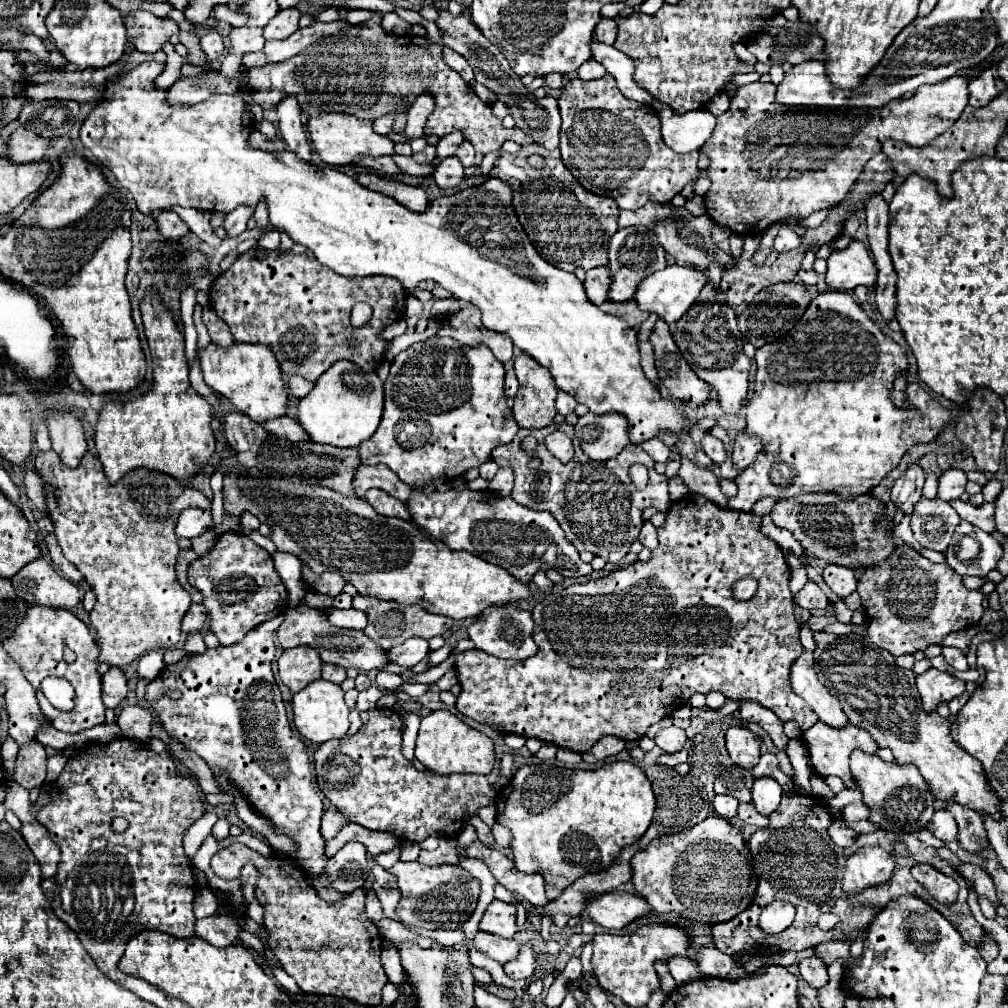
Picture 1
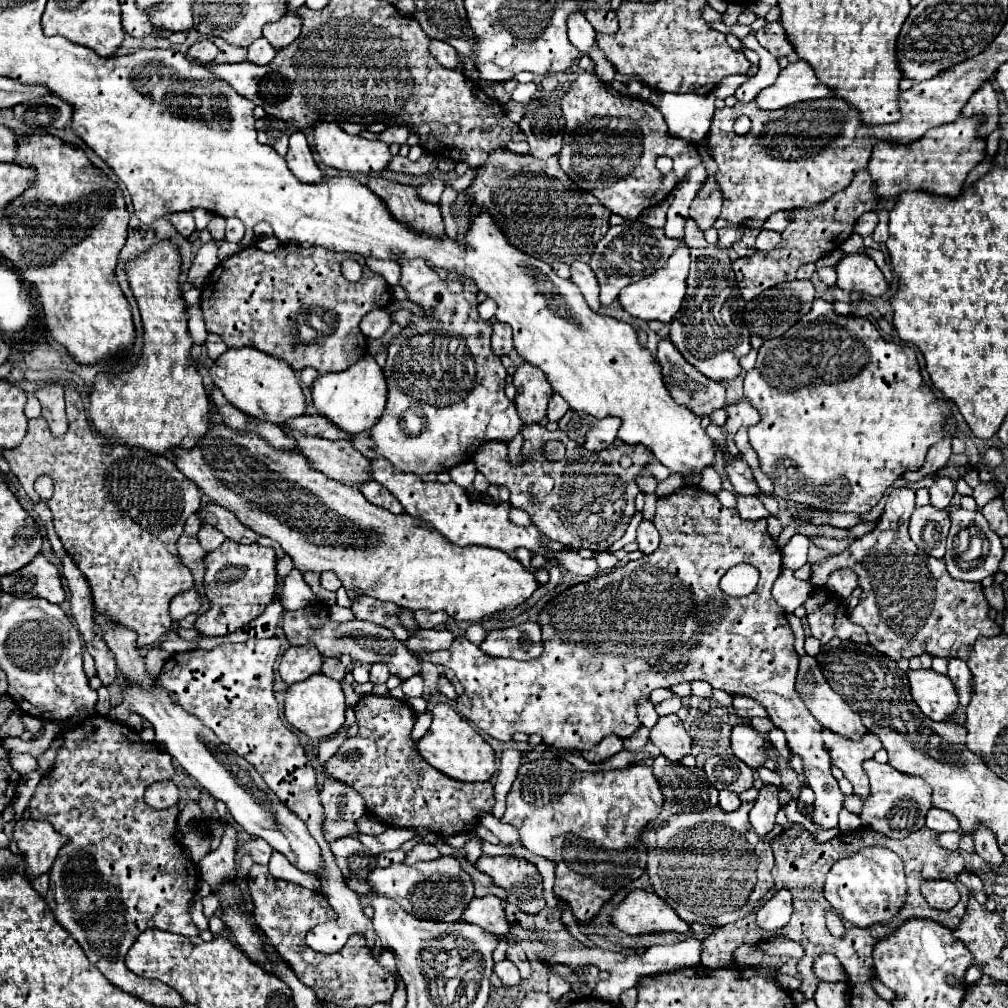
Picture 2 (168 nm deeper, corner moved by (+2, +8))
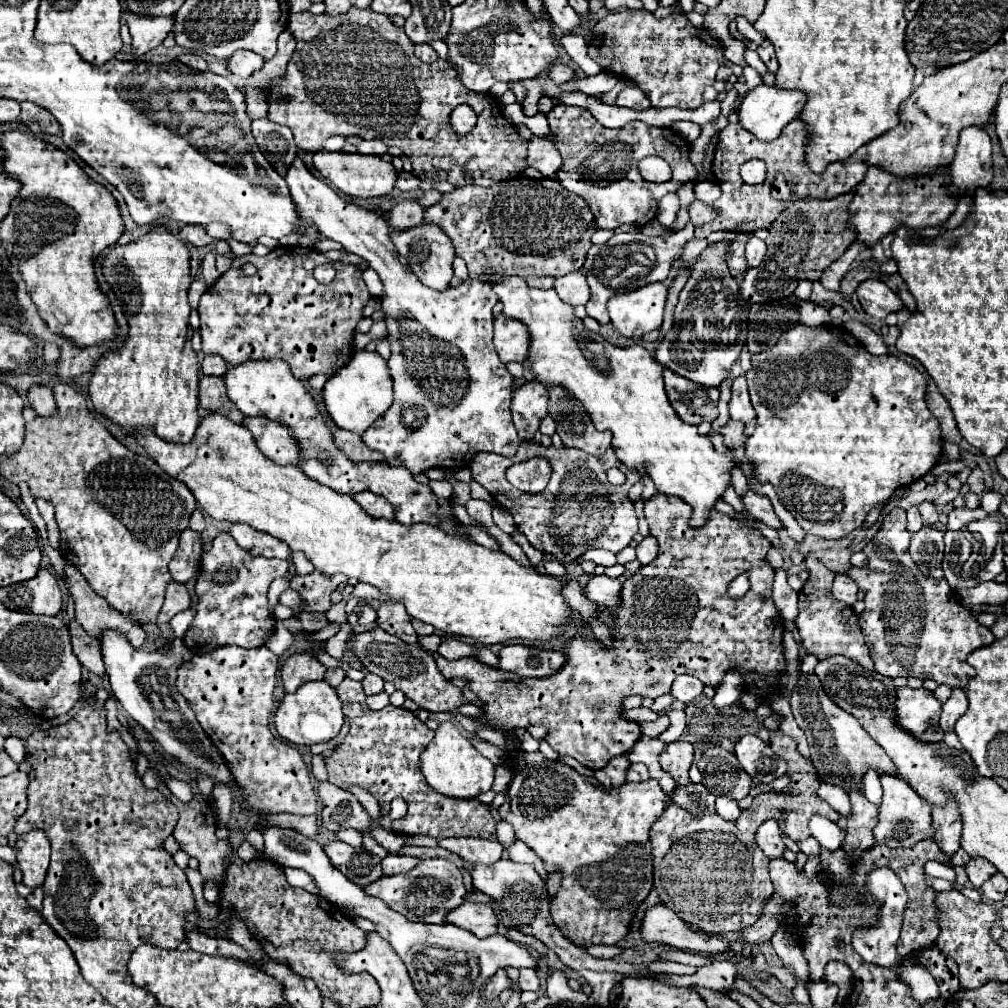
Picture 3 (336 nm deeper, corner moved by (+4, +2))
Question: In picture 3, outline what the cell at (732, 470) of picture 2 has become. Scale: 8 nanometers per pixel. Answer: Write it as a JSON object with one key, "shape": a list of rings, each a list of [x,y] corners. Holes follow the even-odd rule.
{"shape":[[[748,489],[748,491],[742,495],[742,503],[744,503],[746,511],[748,511],[754,519],[758,519],[758,521],[762,521],[762,523],[766,523],[766,525],[770,525],[770,527],[774,527],[774,529],[782,529],[782,523],[780,523],[780,519],[776,517],[776,513],[774,513],[772,503],[770,503],[768,497],[758,495],[758,493],[754,493],[752,489]]]}

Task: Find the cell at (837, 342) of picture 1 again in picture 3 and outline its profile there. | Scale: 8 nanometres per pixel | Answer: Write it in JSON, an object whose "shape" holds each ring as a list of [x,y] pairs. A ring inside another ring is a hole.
{"shape":[[[794,325],[788,329],[774,347],[762,351],[760,355],[752,355],[752,367],[746,373],[748,379],[748,389],[750,389],[750,399],[754,405],[754,411],[758,415],[756,419],[756,429],[754,433],[746,439],[746,455],[748,459],[756,465],[756,477],[762,483],[770,483],[776,493],[780,503],[798,519],[800,527],[806,533],[824,537],[824,539],[840,539],[846,537],[852,529],[860,527],[866,519],[866,515],[880,507],[890,495],[902,487],[910,485],[912,481],[924,477],[942,457],[942,437],[938,429],[938,421],[932,417],[930,409],[926,407],[926,379],[924,375],[910,363],[898,359],[896,355],[872,355],[866,351],[866,347],[854,339],[846,329],[840,327],[806,327],[806,325]]]}

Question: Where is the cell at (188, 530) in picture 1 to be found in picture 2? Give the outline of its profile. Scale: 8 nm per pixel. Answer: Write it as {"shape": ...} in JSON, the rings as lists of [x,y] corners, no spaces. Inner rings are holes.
{"shape":[[[216,503],[202,507],[198,511],[198,515],[200,515],[202,521],[208,521],[210,525],[214,525],[218,531],[222,531],[228,539],[232,539],[236,543],[246,543],[246,545],[258,543],[258,537],[260,537],[258,533],[254,533],[252,529],[242,525],[232,511],[224,509],[224,507],[216,505]]]}

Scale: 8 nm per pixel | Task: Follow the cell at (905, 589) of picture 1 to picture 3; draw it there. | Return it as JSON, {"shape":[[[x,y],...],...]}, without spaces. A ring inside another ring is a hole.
{"shape":[[[894,507],[884,519],[882,527],[874,535],[870,543],[862,549],[868,557],[864,567],[850,567],[848,575],[858,583],[860,591],[864,591],[866,609],[860,613],[860,629],[864,639],[870,647],[876,671],[888,677],[920,677],[920,679],[934,679],[936,683],[946,683],[950,687],[966,687],[968,677],[974,675],[974,669],[966,663],[966,655],[978,647],[990,645],[996,637],[988,627],[982,627],[976,621],[976,615],[966,609],[956,593],[950,589],[948,581],[934,581],[918,573],[910,551],[908,551],[908,527],[906,527],[906,511]]]}

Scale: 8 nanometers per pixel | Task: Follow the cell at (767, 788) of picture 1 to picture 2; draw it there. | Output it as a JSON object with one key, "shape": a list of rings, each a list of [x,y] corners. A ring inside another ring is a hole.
{"shape":[[[764,785],[750,811],[750,823],[760,837],[766,837],[774,831],[778,811],[780,811],[778,789],[774,785]]]}

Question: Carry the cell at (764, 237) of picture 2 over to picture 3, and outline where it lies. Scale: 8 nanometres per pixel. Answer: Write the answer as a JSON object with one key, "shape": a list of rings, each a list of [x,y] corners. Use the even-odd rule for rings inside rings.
{"shape":[[[752,237],[746,245],[746,259],[748,259],[748,267],[758,267],[762,263],[766,255],[766,243],[758,237]]]}

